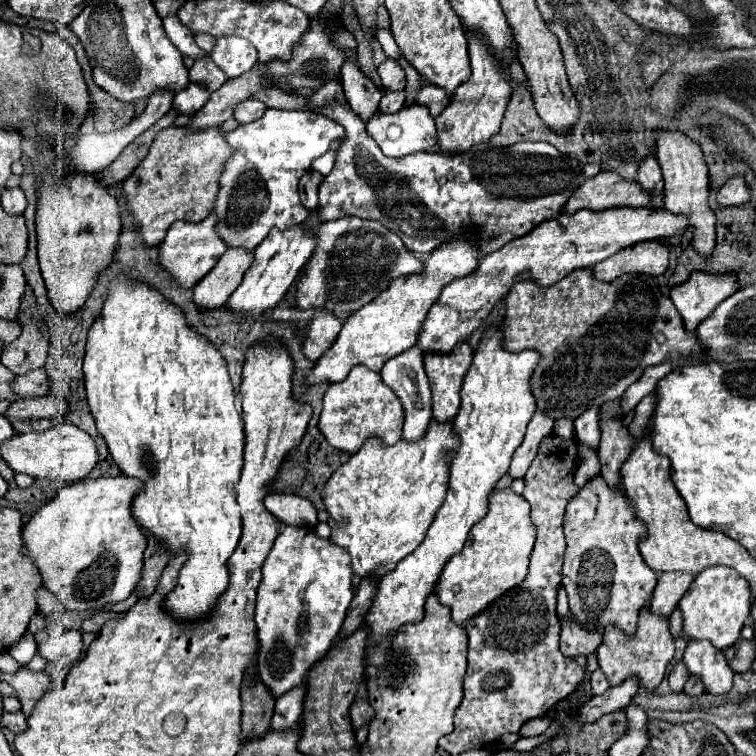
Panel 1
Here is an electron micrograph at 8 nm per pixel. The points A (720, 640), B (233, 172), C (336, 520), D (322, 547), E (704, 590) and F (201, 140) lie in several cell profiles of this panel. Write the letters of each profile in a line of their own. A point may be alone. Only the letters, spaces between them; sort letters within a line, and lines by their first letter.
A E
B
C
D
F

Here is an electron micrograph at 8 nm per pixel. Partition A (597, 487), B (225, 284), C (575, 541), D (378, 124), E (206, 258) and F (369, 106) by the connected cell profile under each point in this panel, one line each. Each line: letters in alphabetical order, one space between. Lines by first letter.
A C
B
D
E
F

